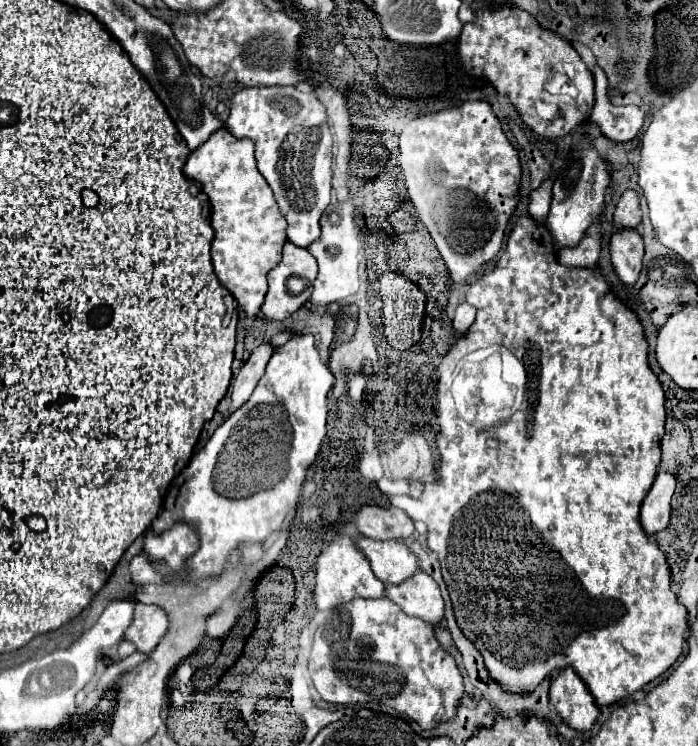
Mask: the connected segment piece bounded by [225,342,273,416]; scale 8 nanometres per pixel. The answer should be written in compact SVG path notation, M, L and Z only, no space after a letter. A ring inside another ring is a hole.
M261 344L259 348L253 350L253 354L249 356L249 360L243 364L243 368L239 370L237 378L233 380L233 390L231 390L231 404L225 416L231 416L235 410L239 410L251 396L255 384L259 382L259 378L265 372L265 364L269 362L269 356L273 352L273 346L269 344Z

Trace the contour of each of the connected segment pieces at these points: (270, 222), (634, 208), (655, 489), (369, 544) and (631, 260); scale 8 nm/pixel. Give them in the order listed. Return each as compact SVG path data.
M221 128L189 154L183 172L205 186L203 190L213 206L211 226L215 230L215 240L211 244L211 258L215 274L235 296L245 314L253 318L267 292L267 272L279 264L281 248L287 242L287 222L277 208L269 184L257 172L253 142L237 140Z
M625 190L613 214L613 228L625 230L625 228L637 228L639 224L641 224L639 196L633 190Z
M661 470L641 504L641 524L647 534L657 534L667 528L671 516L669 502L673 492L675 492L675 476Z
M361 536L355 544L365 554L371 570L383 584L401 584L401 580L407 580L419 570L417 556L401 540L377 542Z
M637 230L613 232L611 236L611 264L615 274L625 286L633 286L641 272L643 262L643 240Z

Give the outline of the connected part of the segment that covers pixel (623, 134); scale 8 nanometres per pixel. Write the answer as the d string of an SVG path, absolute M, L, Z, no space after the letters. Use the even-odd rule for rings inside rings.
M595 66L595 108L591 120L601 128L601 134L613 142L633 140L645 122L643 110L637 106L613 106L605 92L605 72L601 72L601 68Z

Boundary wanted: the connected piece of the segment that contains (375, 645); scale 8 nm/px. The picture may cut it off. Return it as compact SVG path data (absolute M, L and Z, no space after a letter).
M377 598L377 600L367 600L367 602L369 604L359 606L359 610L355 606L357 600L351 600L345 606L339 606L327 618L327 624L315 632L309 672L321 698L333 706L355 706L355 704L365 704L365 702L381 702L409 716L423 730L431 730L441 722L453 720L457 716L457 706L463 698L463 678L461 678L461 672L453 656L435 640L433 626L427 624L425 620L407 616L389 598Z

